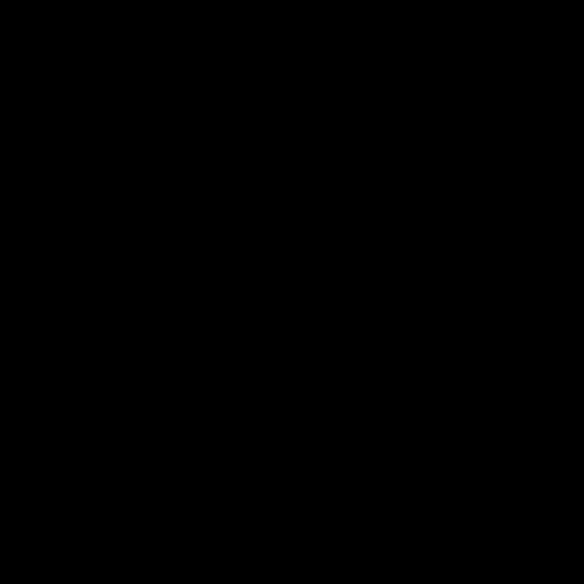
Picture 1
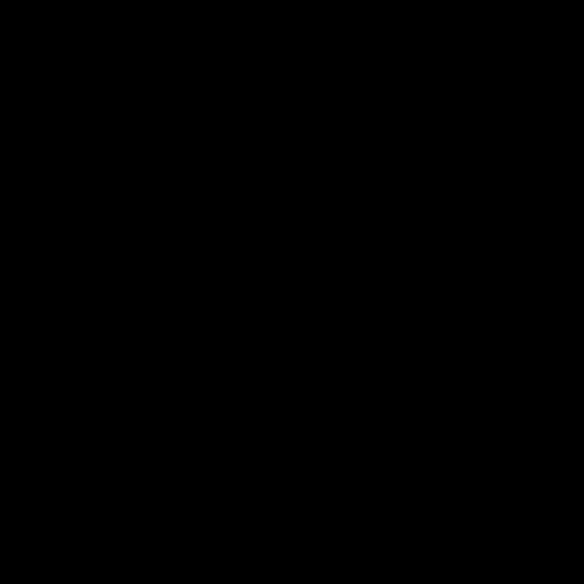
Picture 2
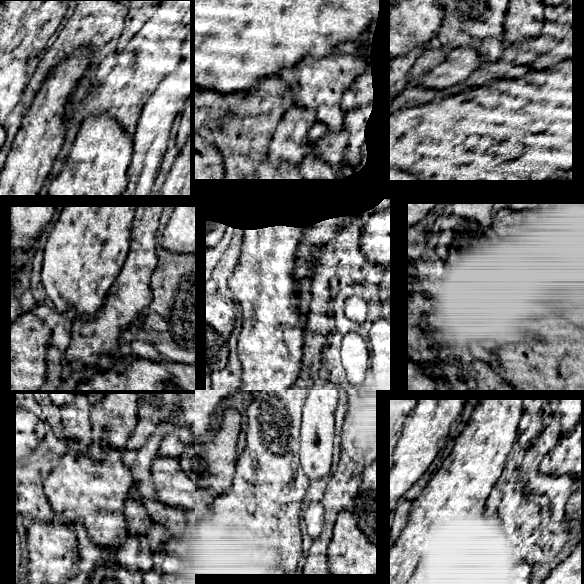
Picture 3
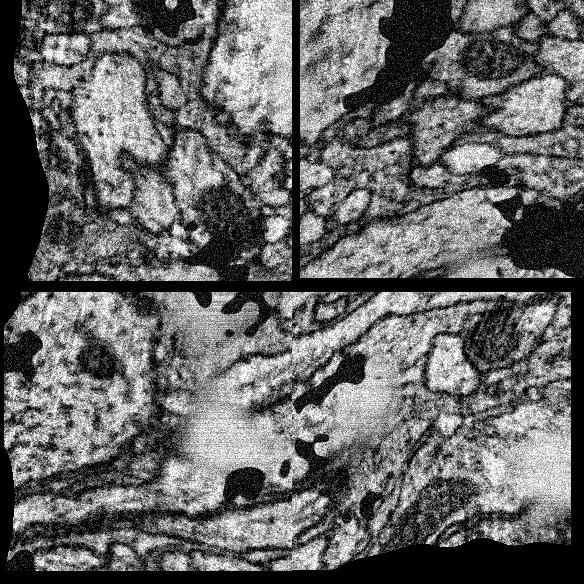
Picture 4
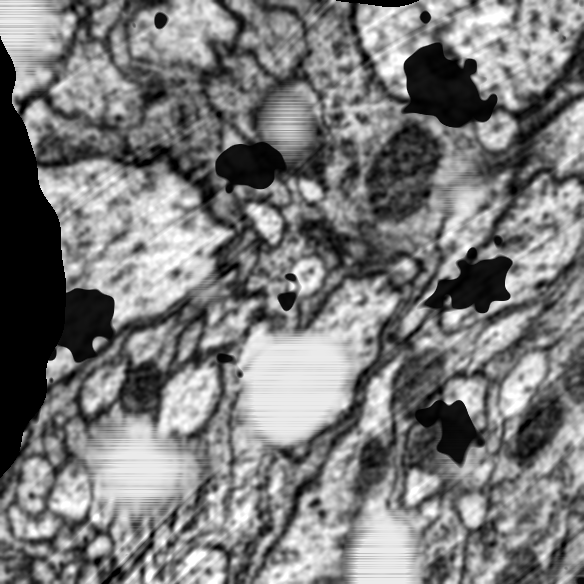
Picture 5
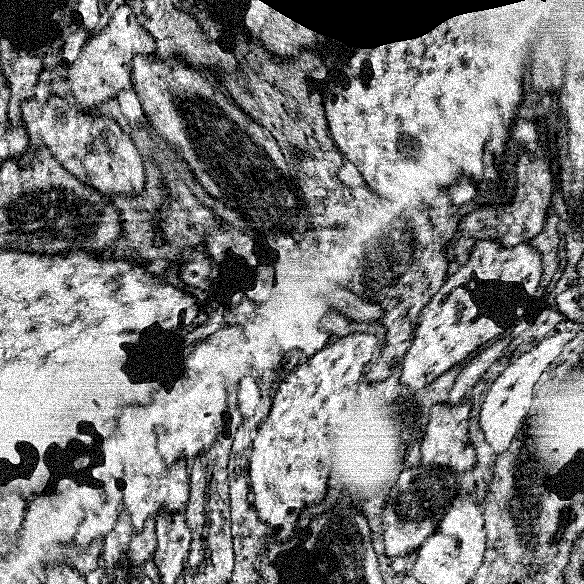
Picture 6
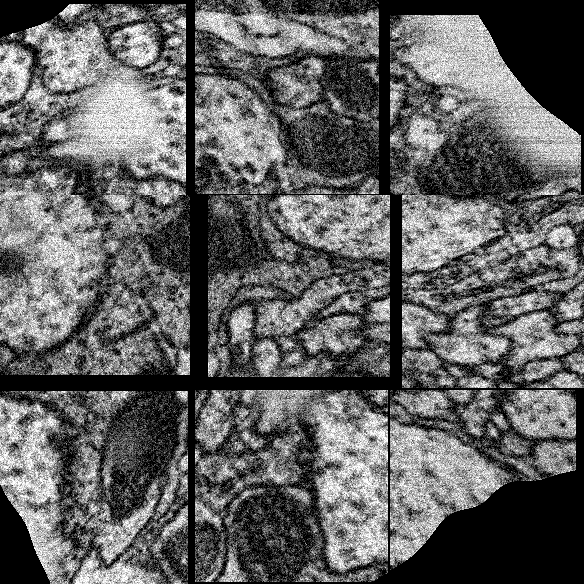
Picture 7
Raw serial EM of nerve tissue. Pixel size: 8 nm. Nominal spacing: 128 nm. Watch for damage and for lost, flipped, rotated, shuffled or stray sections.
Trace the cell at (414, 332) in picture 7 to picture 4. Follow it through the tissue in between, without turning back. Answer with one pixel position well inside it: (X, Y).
(538, 106)

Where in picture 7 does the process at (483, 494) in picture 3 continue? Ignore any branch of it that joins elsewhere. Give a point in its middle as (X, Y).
(406, 227)

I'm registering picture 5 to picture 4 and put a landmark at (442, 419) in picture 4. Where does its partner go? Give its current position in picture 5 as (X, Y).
(499, 400)

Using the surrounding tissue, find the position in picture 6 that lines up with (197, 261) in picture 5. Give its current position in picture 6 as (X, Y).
(172, 320)

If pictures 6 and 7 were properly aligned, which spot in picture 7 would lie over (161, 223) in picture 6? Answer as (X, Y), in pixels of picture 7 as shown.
(233, 470)

